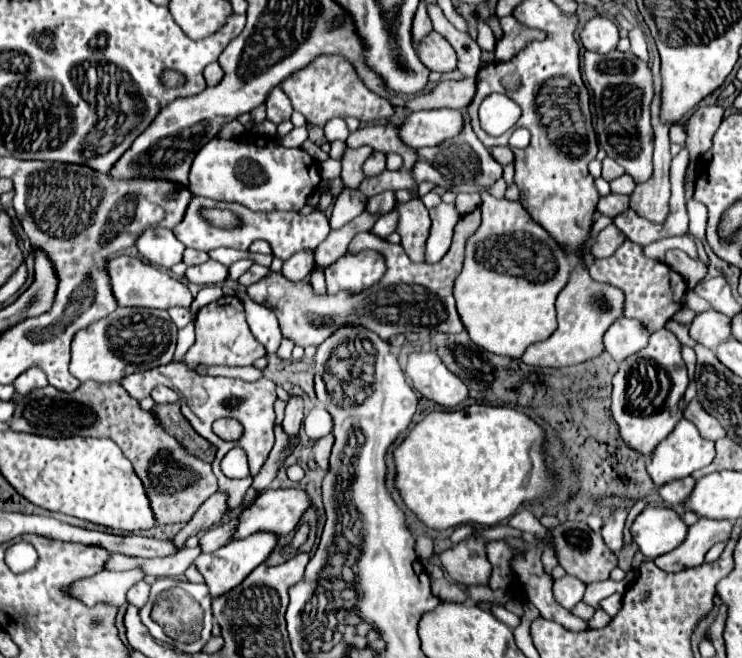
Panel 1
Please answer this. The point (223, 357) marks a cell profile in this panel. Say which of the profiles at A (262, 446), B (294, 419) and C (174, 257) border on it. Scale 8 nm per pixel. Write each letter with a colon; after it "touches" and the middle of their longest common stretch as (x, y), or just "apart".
A: touches (187, 365)
B: apart
C: apart

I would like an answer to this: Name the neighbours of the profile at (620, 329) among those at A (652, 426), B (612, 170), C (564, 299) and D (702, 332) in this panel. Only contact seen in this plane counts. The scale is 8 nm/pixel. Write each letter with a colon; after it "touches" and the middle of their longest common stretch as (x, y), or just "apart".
A: touches (636, 351)
B: apart
C: touches (605, 332)
D: apart

